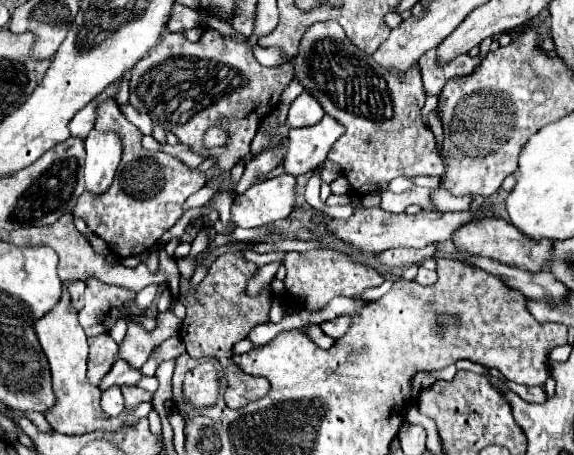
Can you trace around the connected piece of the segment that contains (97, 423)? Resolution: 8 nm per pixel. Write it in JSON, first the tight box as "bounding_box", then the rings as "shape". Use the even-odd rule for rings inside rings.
{"bounding_box":[33,286,151,436],"shape":[[[63,286],[63,296],[61,296],[59,304],[51,312],[47,312],[43,318],[39,318],[33,324],[33,328],[37,332],[37,338],[41,342],[43,352],[47,354],[47,360],[49,360],[49,366],[51,366],[51,376],[53,376],[53,390],[55,390],[55,396],[57,396],[55,408],[51,408],[51,412],[47,412],[45,418],[49,420],[49,424],[59,434],[81,436],[81,434],[95,432],[95,430],[117,432],[127,424],[129,426],[137,424],[141,418],[145,418],[149,414],[149,410],[151,410],[149,402],[141,402],[139,406],[125,410],[117,418],[111,418],[101,410],[101,390],[85,378],[87,336],[85,336],[83,328],[79,326],[77,310],[71,308],[71,296],[69,296],[67,286]]]}

